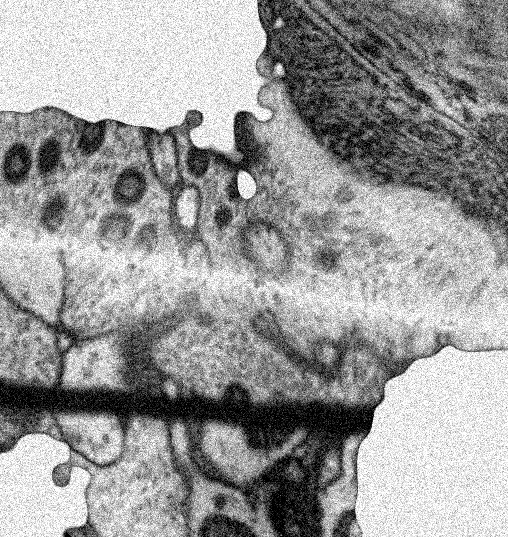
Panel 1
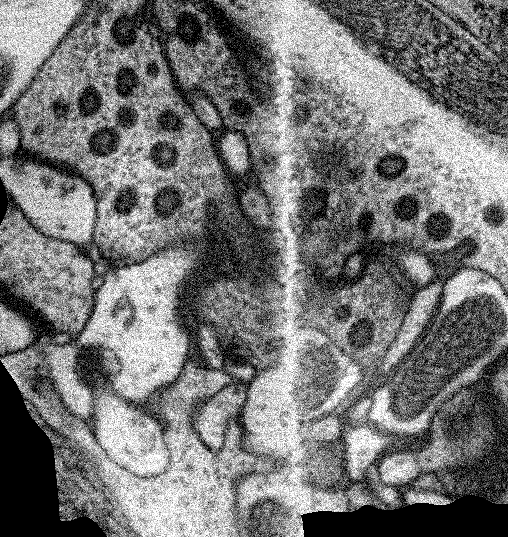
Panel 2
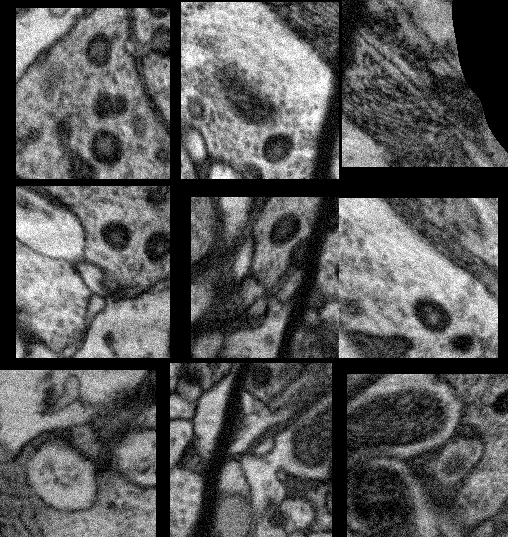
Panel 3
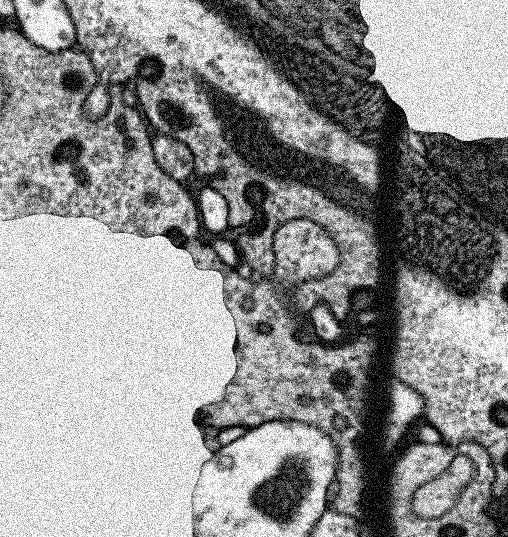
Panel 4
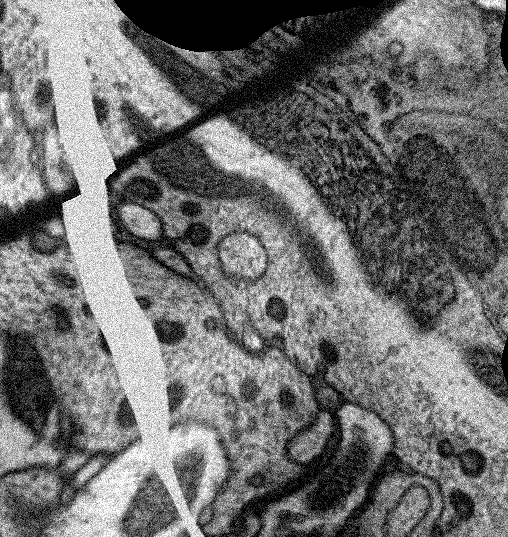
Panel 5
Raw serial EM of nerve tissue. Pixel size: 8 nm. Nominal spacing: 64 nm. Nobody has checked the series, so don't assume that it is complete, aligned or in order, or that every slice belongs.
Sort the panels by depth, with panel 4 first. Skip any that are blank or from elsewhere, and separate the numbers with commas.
4, 5, 1, 2, 3

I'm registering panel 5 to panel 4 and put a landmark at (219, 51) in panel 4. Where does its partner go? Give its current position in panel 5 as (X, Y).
(168, 105)

